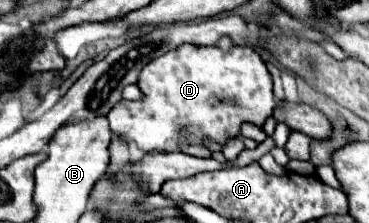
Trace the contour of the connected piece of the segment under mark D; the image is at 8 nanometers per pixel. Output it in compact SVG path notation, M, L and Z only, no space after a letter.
M182 45L144 65L136 85L142 91L142 99L116 103L108 113L108 121L118 139L136 143L144 153L178 151L182 133L186 135L188 145L206 145L206 141L224 145L228 139L236 139L240 135L240 127L244 123L252 123L262 129L266 119L272 117L272 111L278 107L272 91L272 75L266 71L262 57L252 47L230 47L228 51L222 51L220 47Z

